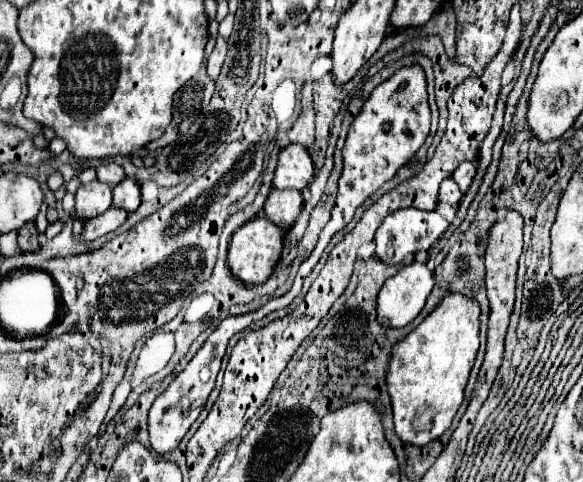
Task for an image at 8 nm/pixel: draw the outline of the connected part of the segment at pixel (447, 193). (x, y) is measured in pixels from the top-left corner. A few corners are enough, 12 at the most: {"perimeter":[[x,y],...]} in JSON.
{"perimeter":[[449,176],[441,182],[439,202],[459,204],[463,192]]}

